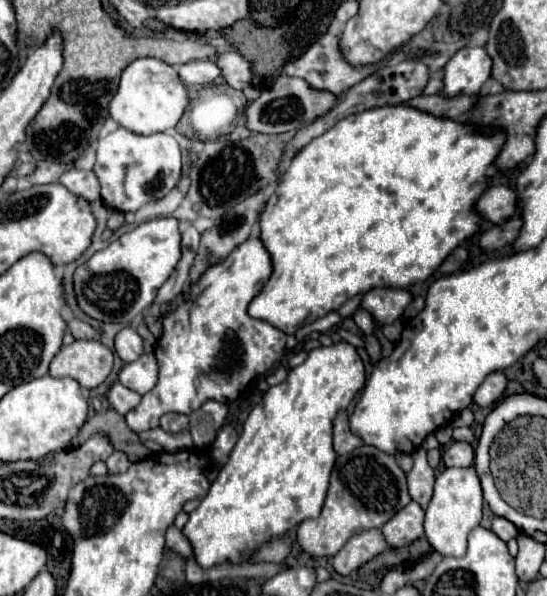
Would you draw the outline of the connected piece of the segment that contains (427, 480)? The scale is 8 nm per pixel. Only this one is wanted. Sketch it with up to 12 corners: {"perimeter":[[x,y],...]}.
{"perimeter":[[418,448],[406,474],[408,492],[422,508],[434,488],[434,470],[426,450]]}

